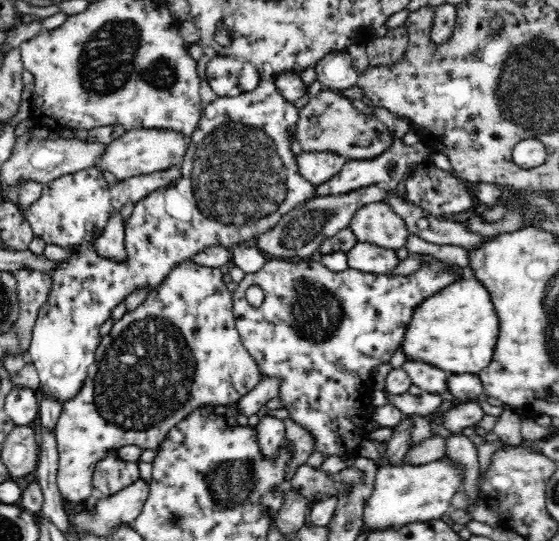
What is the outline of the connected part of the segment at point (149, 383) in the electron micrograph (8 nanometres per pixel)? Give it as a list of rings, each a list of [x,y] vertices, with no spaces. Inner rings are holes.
[[[183,260],[178,263],[171,271],[165,276],[163,282],[157,288],[151,288],[147,293],[146,300],[134,310],[127,311],[124,315],[116,321],[109,334],[100,339],[99,345],[96,348],[95,359],[93,364],[88,369],[87,380],[81,388],[81,391],[67,403],[63,403],[59,421],[54,429],[54,436],[56,437],[56,444],[58,447],[58,470],[56,473],[56,484],[65,502],[69,512],[77,511],[79,507],[86,504],[87,499],[91,497],[93,491],[92,479],[95,471],[95,465],[107,457],[107,453],[111,449],[119,449],[124,445],[136,445],[141,449],[153,449],[157,451],[165,436],[169,433],[171,428],[179,423],[184,417],[187,417],[196,407],[204,406],[205,404],[215,404],[220,408],[224,408],[232,403],[236,403],[247,395],[251,389],[262,381],[262,373],[259,370],[259,364],[253,360],[251,354],[244,347],[241,342],[241,336],[237,331],[235,325],[235,316],[233,313],[233,292],[227,289],[227,285],[223,282],[223,273],[216,267],[203,267],[197,265],[193,260]]]

